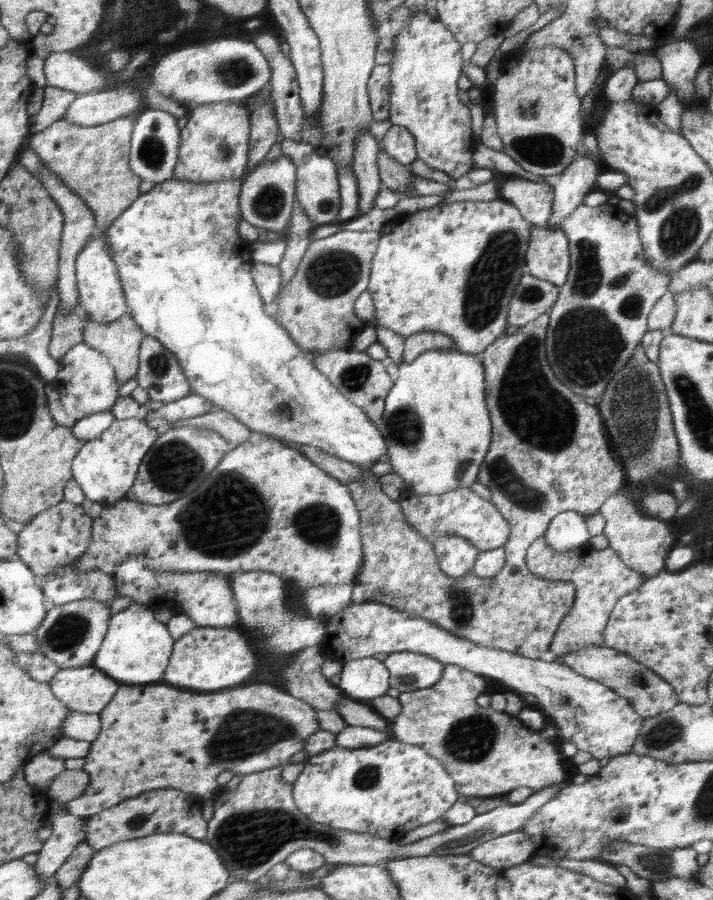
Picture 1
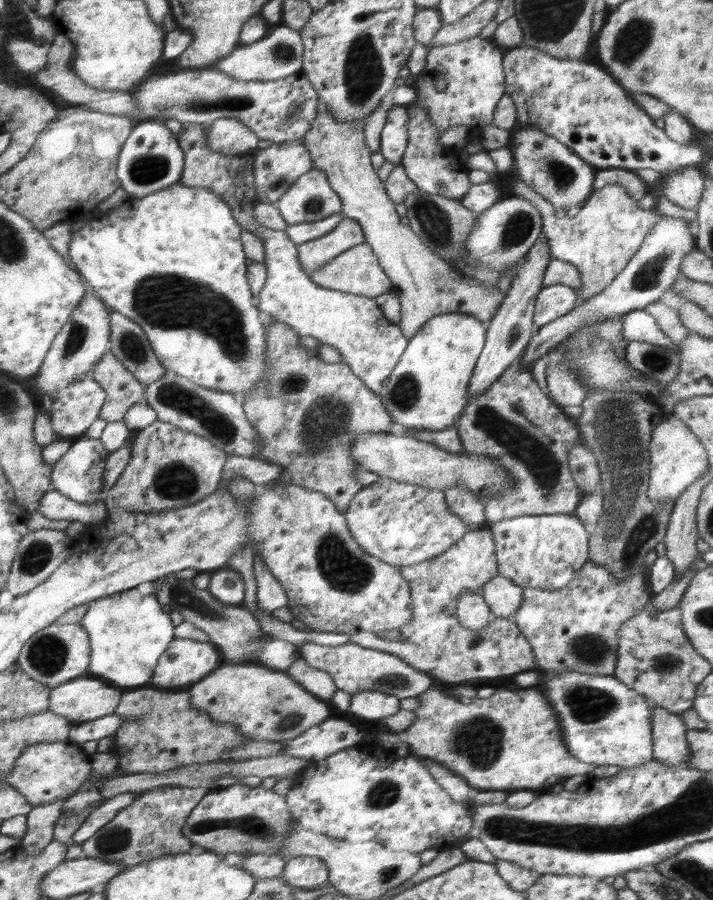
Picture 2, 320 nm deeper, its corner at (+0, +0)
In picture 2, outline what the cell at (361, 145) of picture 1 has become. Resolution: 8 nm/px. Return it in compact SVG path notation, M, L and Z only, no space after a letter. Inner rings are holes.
M343 218L325 236L299 245L300 264L303 264L304 273L310 276L312 272L328 265L338 254L364 242L360 224L354 219Z

